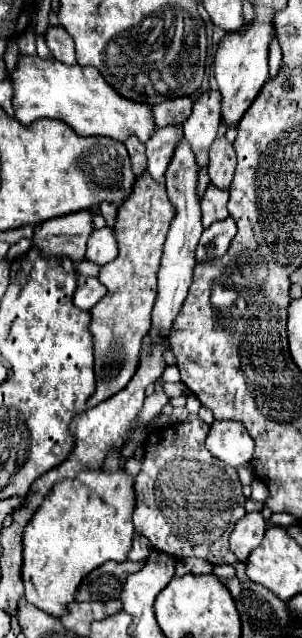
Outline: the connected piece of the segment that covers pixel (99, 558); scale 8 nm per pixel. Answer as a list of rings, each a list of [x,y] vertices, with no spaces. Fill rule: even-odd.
[[[125,463],[124,467],[122,467],[122,471],[118,471],[118,473],[106,473],[106,471],[102,471],[102,469],[98,469],[98,471],[82,471],[76,479],[64,479],[62,483],[56,483],[54,485],[54,489],[52,489],[52,493],[50,493],[50,497],[46,497],[44,499],[44,503],[42,503],[42,507],[38,509],[38,513],[32,517],[32,521],[26,525],[26,531],[24,531],[24,537],[22,537],[22,559],[24,559],[24,563],[22,563],[22,581],[24,581],[24,597],[34,605],[34,607],[38,607],[38,609],[42,609],[44,613],[48,613],[48,615],[52,615],[52,617],[62,617],[64,615],[64,611],[66,611],[66,607],[68,607],[68,603],[72,603],[74,599],[76,599],[76,591],[78,591],[78,583],[82,583],[82,579],[92,571],[92,569],[96,569],[96,567],[100,567],[102,563],[106,563],[106,561],[124,561],[126,559],[126,555],[128,555],[128,551],[130,551],[130,547],[132,547],[132,537],[134,537],[134,525],[130,523],[132,521],[132,511],[134,511],[134,505],[136,505],[136,497],[134,497],[134,481],[132,481],[132,477],[128,477],[125,472]]]

